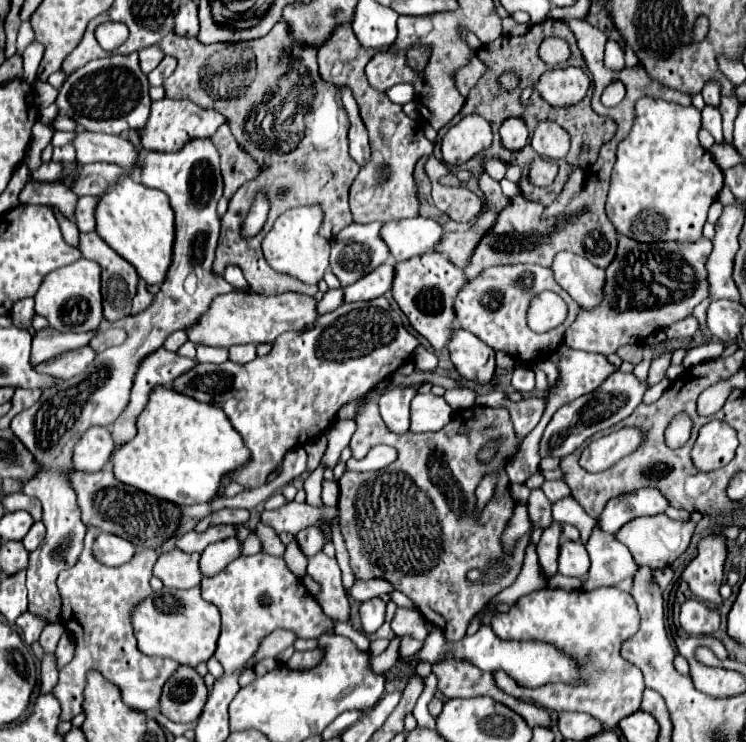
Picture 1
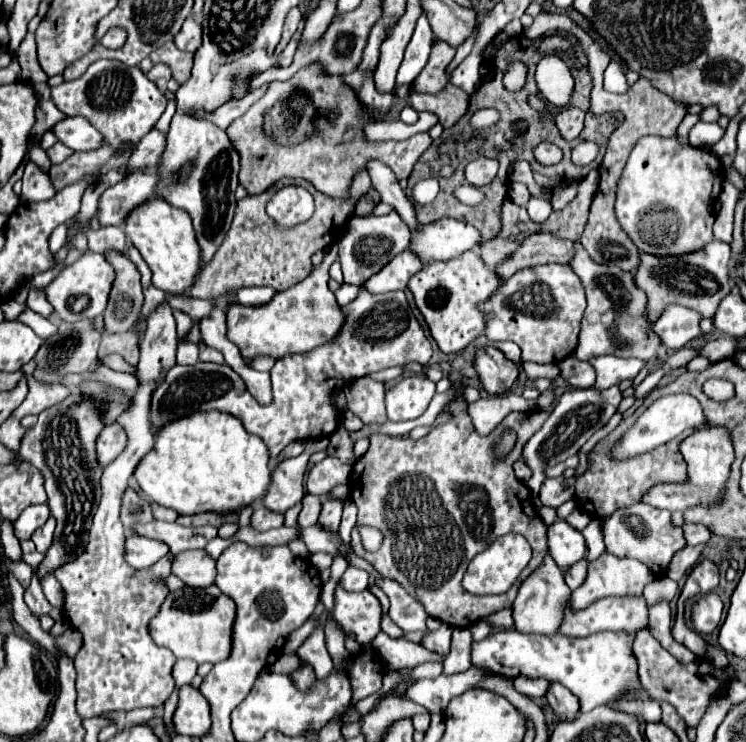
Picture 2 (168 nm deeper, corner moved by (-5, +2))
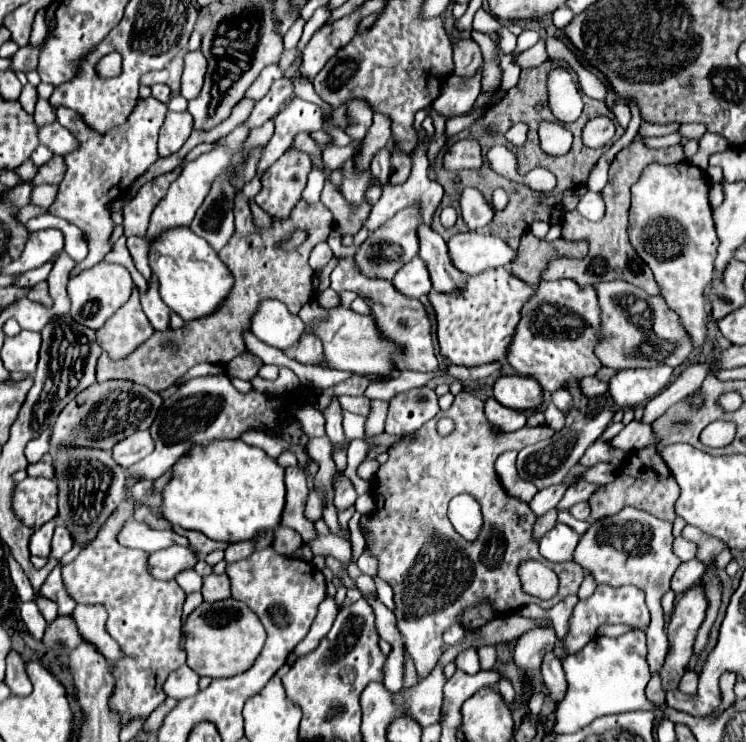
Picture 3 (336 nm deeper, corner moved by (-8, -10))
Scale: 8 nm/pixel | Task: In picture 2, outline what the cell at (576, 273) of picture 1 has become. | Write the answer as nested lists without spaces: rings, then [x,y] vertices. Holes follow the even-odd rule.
[[[579,242],[575,244],[575,256],[571,260],[571,268],[583,280],[587,294],[587,310],[583,316],[575,358],[589,360],[593,356],[603,354],[613,354],[621,358],[643,358],[643,360],[655,358],[661,352],[661,338],[655,334],[653,324],[647,318],[647,296],[635,284],[633,274],[617,266],[595,264],[587,256],[587,252],[583,252]]]

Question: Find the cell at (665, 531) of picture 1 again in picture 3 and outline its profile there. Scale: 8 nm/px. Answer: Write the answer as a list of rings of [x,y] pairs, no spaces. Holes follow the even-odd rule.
[[[624,508],[616,516],[608,516],[598,520],[588,528],[588,532],[582,536],[576,552],[574,562],[578,562],[582,568],[586,568],[598,584],[610,584],[610,586],[624,586],[634,584],[646,592],[646,602],[650,608],[651,621],[646,629],[647,663],[650,666],[651,679],[646,687],[646,696],[656,706],[662,706],[666,699],[666,692],[661,685],[659,671],[664,665],[668,650],[668,639],[665,631],[665,619],[660,608],[660,598],[670,590],[670,580],[680,566],[680,560],[672,552],[672,524],[658,520],[646,512],[640,512],[636,508]],[[640,530],[650,530],[650,542],[648,548],[640,554]]]

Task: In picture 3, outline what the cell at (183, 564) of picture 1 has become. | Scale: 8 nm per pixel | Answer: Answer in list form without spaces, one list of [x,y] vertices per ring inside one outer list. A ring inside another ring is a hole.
[[[210,574],[202,582],[202,596],[206,602],[216,602],[230,596],[230,582],[226,574]]]

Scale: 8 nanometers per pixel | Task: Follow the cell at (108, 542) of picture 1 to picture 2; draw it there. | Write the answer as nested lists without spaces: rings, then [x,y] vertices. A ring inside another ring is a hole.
[[[127,536],[127,564],[133,568],[149,568],[169,554],[167,544],[141,536]]]

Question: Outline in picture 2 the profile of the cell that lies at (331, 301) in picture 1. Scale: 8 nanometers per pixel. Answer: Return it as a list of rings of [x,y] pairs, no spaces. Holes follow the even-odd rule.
[[[341,284],[341,288],[335,292],[337,302],[339,302],[341,306],[349,304],[351,300],[355,300],[357,294],[359,294],[359,288],[357,288],[357,286],[349,286],[349,284]]]

